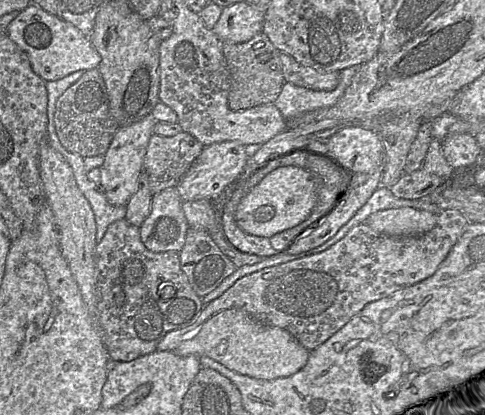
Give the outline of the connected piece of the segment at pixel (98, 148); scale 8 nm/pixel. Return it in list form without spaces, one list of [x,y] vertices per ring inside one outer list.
[[[98,68],[87,70],[56,103],[56,133],[61,144],[82,157],[105,155],[120,125],[111,116],[105,82]]]

